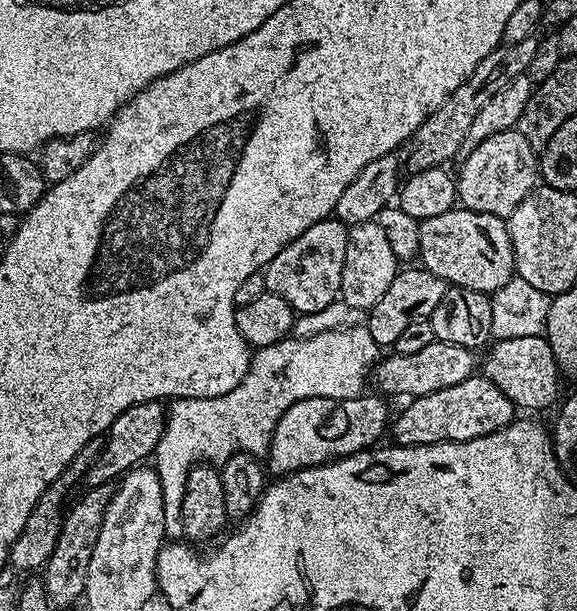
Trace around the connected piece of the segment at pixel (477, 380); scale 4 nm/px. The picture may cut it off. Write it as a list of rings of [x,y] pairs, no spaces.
[[[472,375],[463,383],[414,397],[391,421],[392,440],[398,445],[434,445],[444,441],[466,441],[502,429],[515,417],[515,406],[483,375]]]

